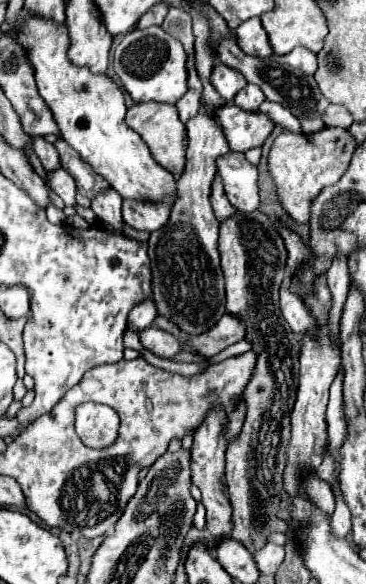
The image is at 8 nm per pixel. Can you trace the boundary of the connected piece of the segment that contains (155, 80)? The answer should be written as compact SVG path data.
M161 27L149 29L133 29L115 49L113 63L123 87L131 95L135 103L159 101L159 103L177 103L187 87L185 87L185 49L183 45L167 35Z

